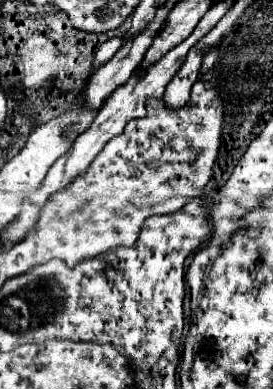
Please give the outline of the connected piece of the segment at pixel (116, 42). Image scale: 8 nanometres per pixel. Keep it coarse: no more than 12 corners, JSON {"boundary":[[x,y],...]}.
{"boundary":[[110,38],[98,48],[92,68],[108,60],[120,50],[122,38]]}

